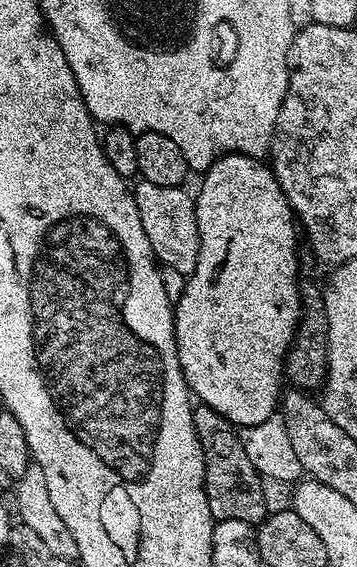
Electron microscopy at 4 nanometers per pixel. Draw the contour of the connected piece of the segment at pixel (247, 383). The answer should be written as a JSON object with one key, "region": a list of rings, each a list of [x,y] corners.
{"region":[[[230,152],[228,156],[218,156],[200,177],[201,189],[195,192],[201,235],[199,258],[173,309],[177,357],[190,393],[242,429],[259,426],[259,422],[267,422],[278,411],[285,355],[301,318],[297,276],[299,224],[272,167],[261,163],[265,162]]]}

